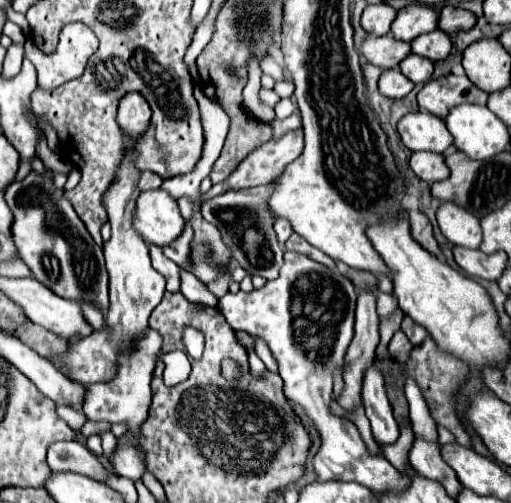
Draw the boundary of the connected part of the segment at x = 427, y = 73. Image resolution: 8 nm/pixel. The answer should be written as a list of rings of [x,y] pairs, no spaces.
[[[409,55],[407,59],[403,59],[399,63],[403,75],[407,79],[411,79],[413,83],[425,83],[431,79],[433,75],[433,61],[427,59],[427,57],[419,57],[419,55]]]

